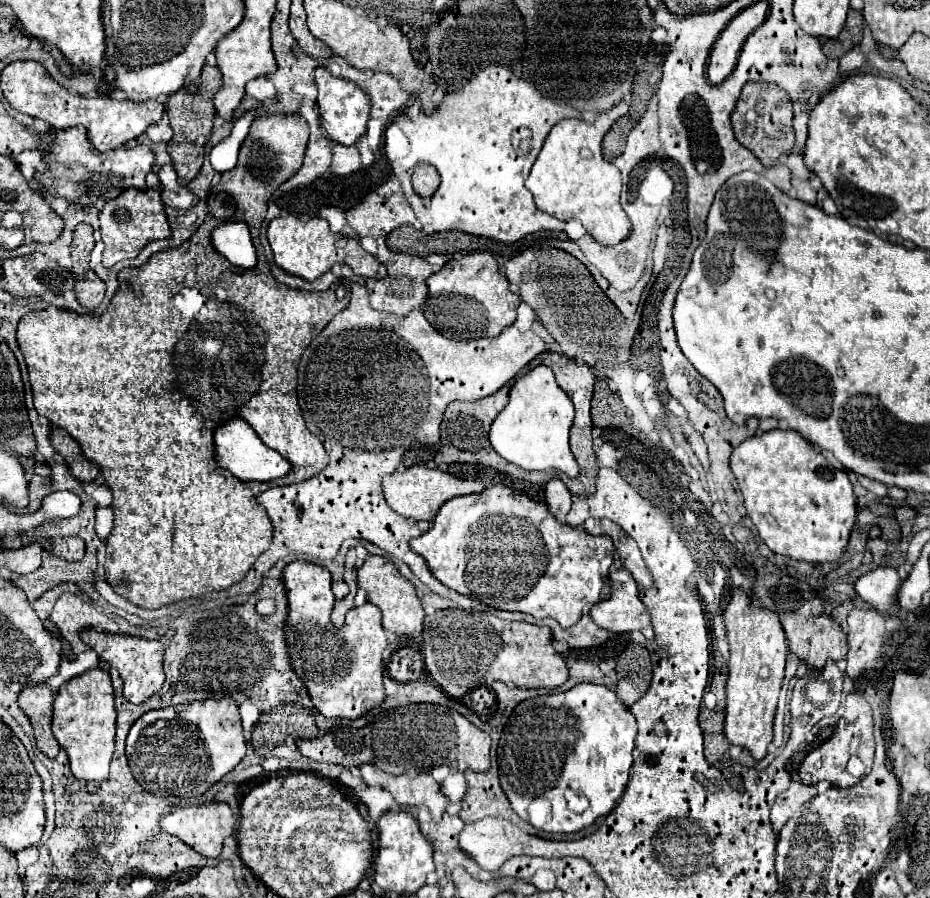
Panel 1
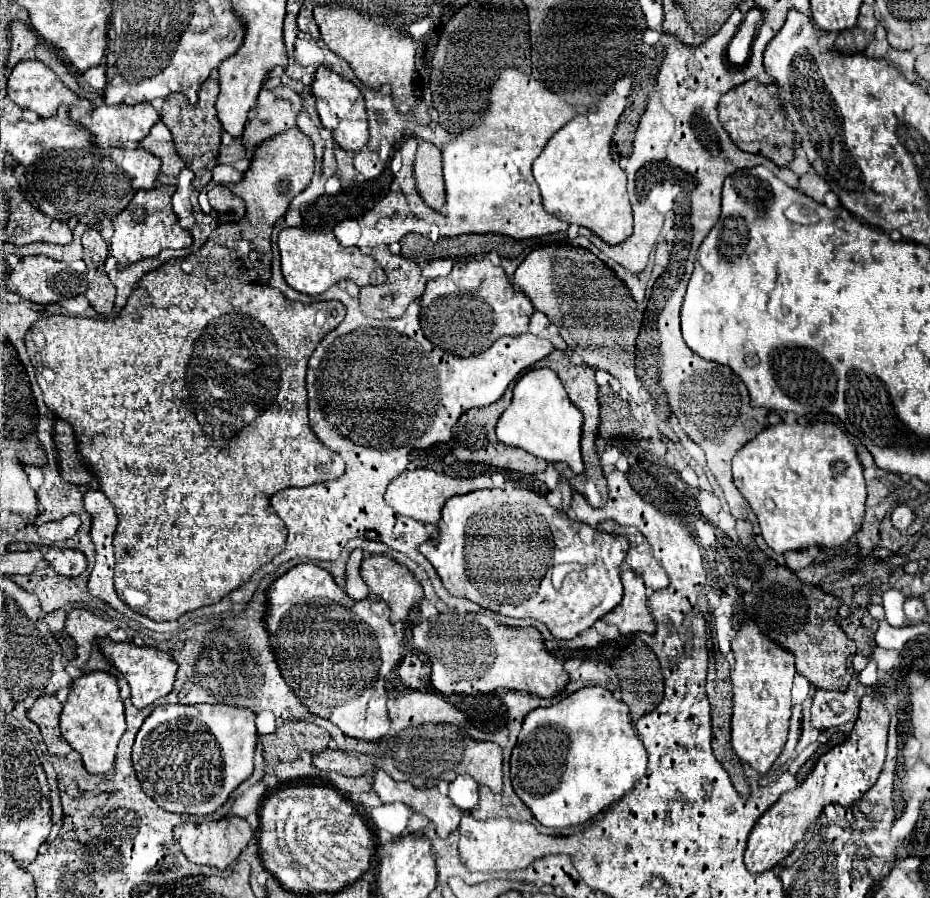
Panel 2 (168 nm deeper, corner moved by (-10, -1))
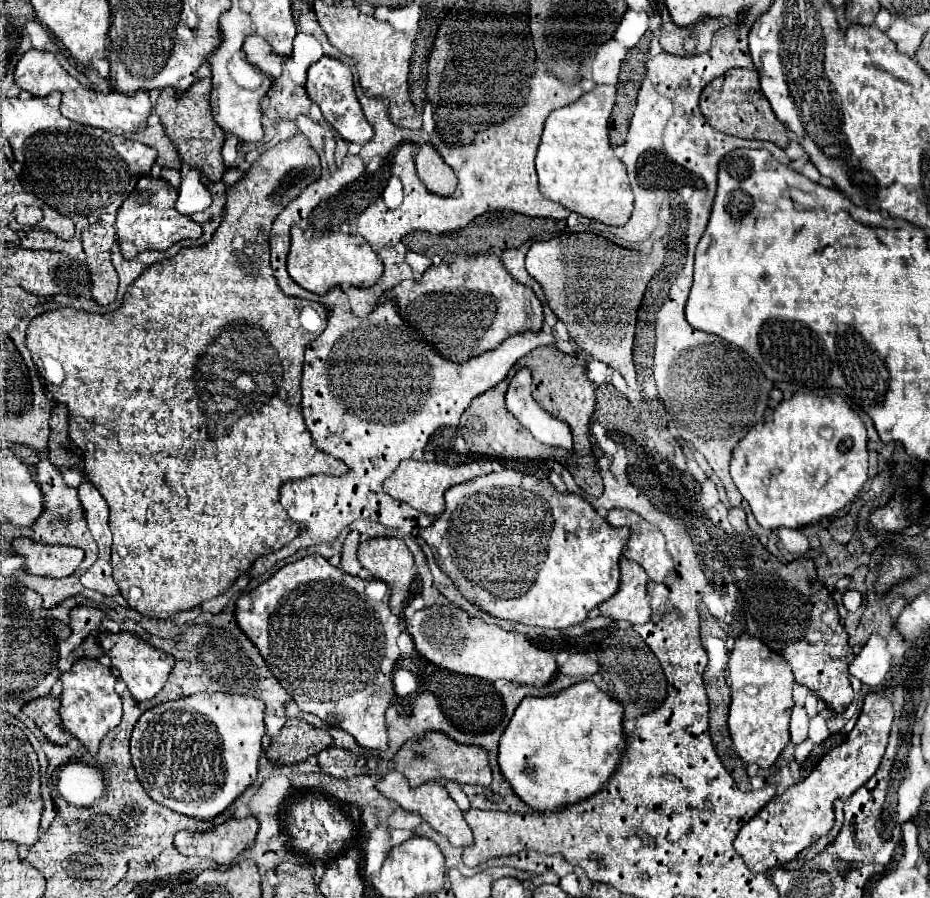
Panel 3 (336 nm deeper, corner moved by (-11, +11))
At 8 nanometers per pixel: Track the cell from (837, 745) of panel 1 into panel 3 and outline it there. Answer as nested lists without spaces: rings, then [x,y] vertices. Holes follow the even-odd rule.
[[[869,692],[865,696],[859,720],[851,734],[845,738],[845,742],[839,748],[833,748],[829,754],[825,754],[817,768],[803,782],[793,784],[783,794],[775,796],[761,812],[753,816],[751,822],[747,822],[739,830],[733,846],[743,856],[751,872],[767,872],[775,866],[783,866],[809,844],[813,844],[819,836],[827,834],[833,828],[833,802],[837,798],[851,796],[875,774],[887,746],[891,722],[891,702],[875,692]]]

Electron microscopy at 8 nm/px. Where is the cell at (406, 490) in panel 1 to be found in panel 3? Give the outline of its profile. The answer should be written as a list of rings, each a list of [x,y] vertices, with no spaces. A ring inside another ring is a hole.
[[[403,460],[397,470],[383,482],[383,490],[409,504],[411,508],[419,510],[419,512],[425,512],[425,514],[431,514],[431,516],[439,516],[443,510],[445,510],[445,502],[443,502],[443,492],[455,484],[461,484],[461,482],[467,482],[467,480],[473,480],[477,476],[483,476],[483,474],[489,474],[493,470],[491,462],[489,460],[475,460],[475,462],[469,462],[469,464],[463,464],[463,466],[447,466],[447,464],[439,464],[439,462],[417,462],[417,460]]]

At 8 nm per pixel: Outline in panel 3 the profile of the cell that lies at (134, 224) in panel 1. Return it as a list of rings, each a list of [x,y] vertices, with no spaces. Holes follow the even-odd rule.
[[[143,176],[135,190],[127,196],[117,212],[117,242],[121,246],[121,254],[125,260],[131,260],[139,252],[145,250],[167,250],[171,244],[185,238],[199,238],[201,226],[193,222],[189,216],[183,216],[175,210],[177,190],[163,178]]]

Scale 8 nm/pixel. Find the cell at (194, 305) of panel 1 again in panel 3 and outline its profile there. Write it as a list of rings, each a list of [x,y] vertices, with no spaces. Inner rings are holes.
[[[297,132],[295,136],[281,140],[271,150],[263,152],[247,170],[247,174],[227,188],[227,204],[223,222],[215,230],[215,236],[203,248],[183,248],[173,258],[155,262],[143,270],[143,274],[127,288],[121,308],[107,314],[85,312],[77,308],[57,308],[39,314],[31,320],[27,328],[27,348],[37,364],[39,374],[43,376],[47,390],[57,402],[63,402],[69,410],[69,436],[78,448],[83,448],[83,462],[87,478],[95,484],[101,496],[111,508],[111,532],[113,532],[113,580],[117,582],[123,598],[131,608],[149,618],[171,618],[181,610],[189,610],[205,600],[211,600],[217,594],[223,594],[241,574],[245,574],[251,564],[263,556],[271,554],[285,544],[289,544],[299,532],[287,512],[279,506],[279,488],[297,478],[307,478],[313,474],[333,474],[341,476],[347,472],[345,464],[315,448],[311,434],[307,432],[303,410],[301,410],[301,368],[305,346],[315,340],[299,324],[299,312],[307,300],[291,298],[281,292],[277,280],[269,266],[269,230],[277,214],[301,194],[313,180],[319,178],[321,164],[317,152],[311,148],[307,136]]]

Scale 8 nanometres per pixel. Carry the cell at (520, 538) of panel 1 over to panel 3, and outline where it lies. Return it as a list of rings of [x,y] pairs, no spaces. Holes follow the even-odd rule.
[[[505,468],[451,486],[445,492],[445,502],[445,512],[429,528],[421,530],[421,538],[433,550],[437,566],[445,570],[461,594],[481,610],[497,618],[563,630],[585,622],[593,608],[617,592],[619,556],[629,540],[629,528],[611,526],[579,494],[573,494],[573,510],[555,510],[565,506],[565,498],[555,490],[549,478]]]

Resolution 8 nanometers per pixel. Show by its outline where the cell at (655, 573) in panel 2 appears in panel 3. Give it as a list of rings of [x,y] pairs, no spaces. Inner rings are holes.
[[[613,508],[607,514],[607,522],[613,526],[629,526],[631,536],[623,556],[641,564],[653,582],[663,582],[663,578],[673,568],[673,560],[665,548],[665,536],[631,510]]]

